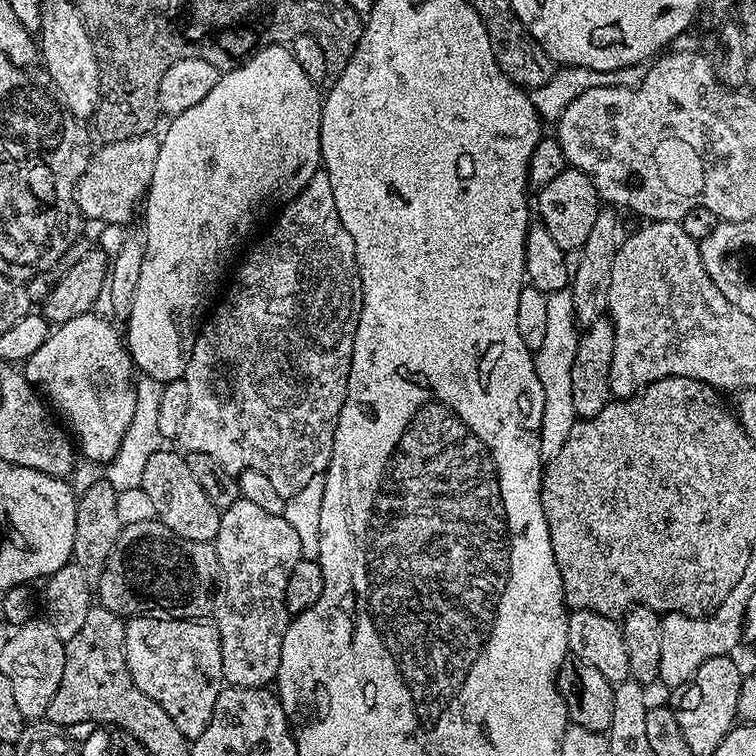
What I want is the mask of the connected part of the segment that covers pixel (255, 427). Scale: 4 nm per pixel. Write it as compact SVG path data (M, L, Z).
M323 170L316 172L314 178L310 178L308 185L299 194L279 209L279 214L280 217L273 222L272 229L257 242L256 249L241 262L240 269L237 270L236 277L233 278L232 285L224 296L224 301L211 309L210 315L199 329L183 376L186 390L190 390L190 406L186 409L186 419L182 422L178 444L181 444L179 447L185 453L210 454L210 458L214 458L214 462L218 462L218 466L222 466L227 472L239 474L249 471L266 474L274 490L278 490L280 496L287 498L298 494L298 490L302 490L302 486L306 486L310 478L323 476L328 470L328 463L334 450L334 434L338 418L348 393L354 334L358 330L358 318L364 305L364 287L356 265L354 238L346 230L346 226L342 226L342 218L338 218L338 206L334 206L334 189L330 187L327 172Z

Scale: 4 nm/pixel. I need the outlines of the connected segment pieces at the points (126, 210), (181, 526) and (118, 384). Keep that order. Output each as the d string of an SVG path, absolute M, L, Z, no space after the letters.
M156 134L126 138L122 142L101 143L93 151L86 170L76 183L76 205L80 208L80 215L89 221L101 220L100 224L104 226L126 225L135 212L137 215L148 195L159 149L160 136Z
M167 450L155 452L150 462L146 462L146 471L142 473L139 488L151 499L156 511L155 519L170 526L174 534L202 544L215 541L220 525L221 509L216 508L214 502L210 502L210 498L206 498L202 486L198 486L194 474L190 474L187 459L179 451L176 452L167 452Z
M89 314L70 318L70 322L53 327L48 333L46 342L38 349L28 352L28 361L22 364L25 378L46 397L53 409L60 408L59 415L68 419L67 427L78 441L79 451L97 466L112 460L122 446L122 438L130 426L136 405L136 386L134 383L134 365L125 337L112 325L111 319Z

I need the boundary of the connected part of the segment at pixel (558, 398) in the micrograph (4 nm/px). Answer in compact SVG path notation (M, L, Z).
M565 290L547 295L546 339L534 354L538 382L542 382L544 405L542 406L542 426L540 427L540 454L545 461L552 460L558 450L570 438L570 430L577 422L574 410L574 393L570 387L570 370L574 366L574 354L580 341L578 325L574 314L574 298Z

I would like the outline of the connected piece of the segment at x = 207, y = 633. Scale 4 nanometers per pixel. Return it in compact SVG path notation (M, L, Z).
M164 614L133 616L124 625L124 653L132 680L166 714L185 738L197 740L210 726L214 702L226 687L222 674L222 646L215 623L200 618L169 618Z

